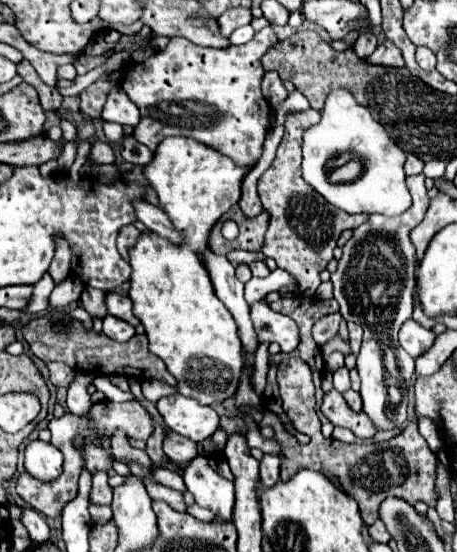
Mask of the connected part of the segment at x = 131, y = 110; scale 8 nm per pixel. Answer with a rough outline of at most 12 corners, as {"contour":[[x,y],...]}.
{"contour":[[113,88],[103,108],[105,122],[139,124],[139,108]]}

